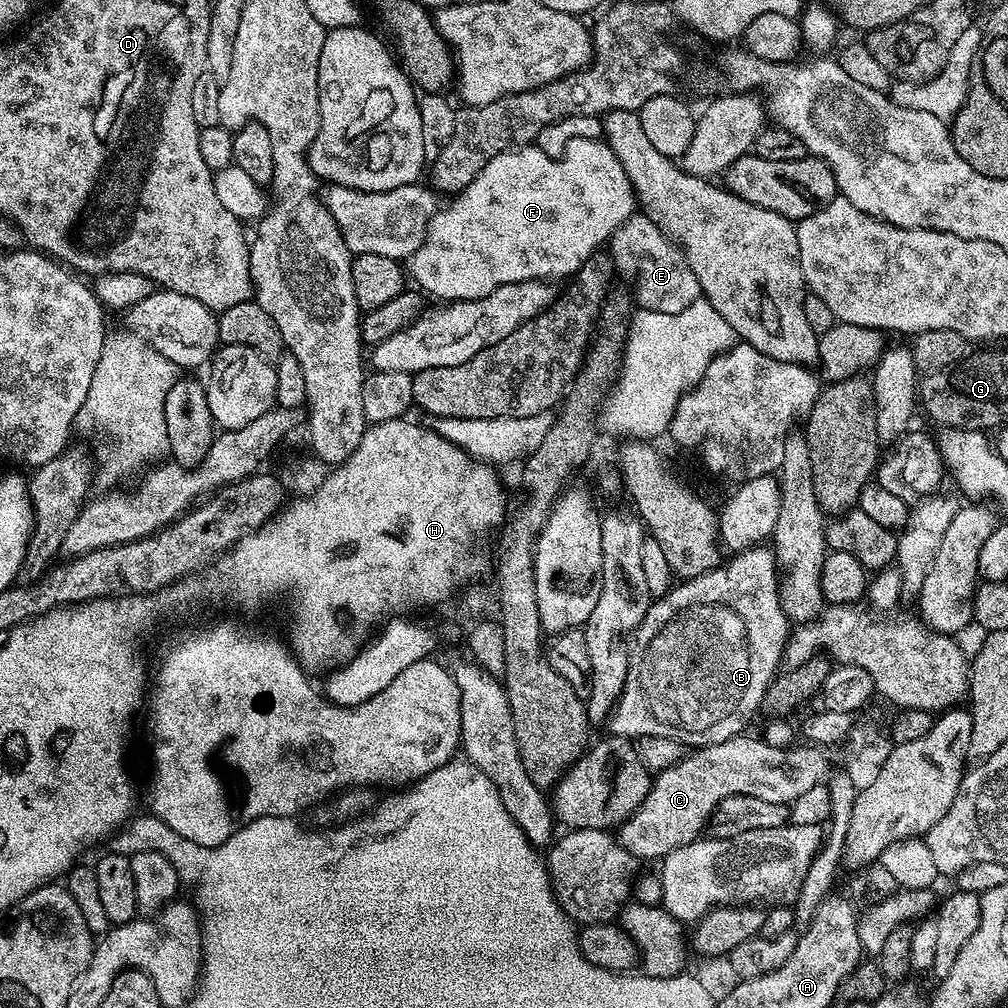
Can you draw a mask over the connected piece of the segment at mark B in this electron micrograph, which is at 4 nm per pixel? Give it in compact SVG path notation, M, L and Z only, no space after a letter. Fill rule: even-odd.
M737 551L733 560L723 563L719 568L712 568L700 576L693 576L677 583L665 596L653 599L648 605L648 612L637 626L632 642L632 656L628 659L626 686L620 695L620 701L606 721L606 728L611 735L624 736L624 730L636 730L630 724L630 706L632 698L642 700L650 698L652 708L678 724L690 728L690 746L702 748L706 744L726 742L741 735L752 720L752 715L761 711L764 695L772 683L784 659L784 647L790 633L790 621L780 604L780 586L778 568L771 551ZM716 632L732 644L732 648L716 648ZM684 648L692 652L704 652L696 656L684 656Z

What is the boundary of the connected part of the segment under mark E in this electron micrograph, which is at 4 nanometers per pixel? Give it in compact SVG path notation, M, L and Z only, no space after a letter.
M642 212L635 213L608 240L613 269L634 280L632 294L641 309L677 313L701 297L700 283L686 262L684 252L664 236L656 223Z

